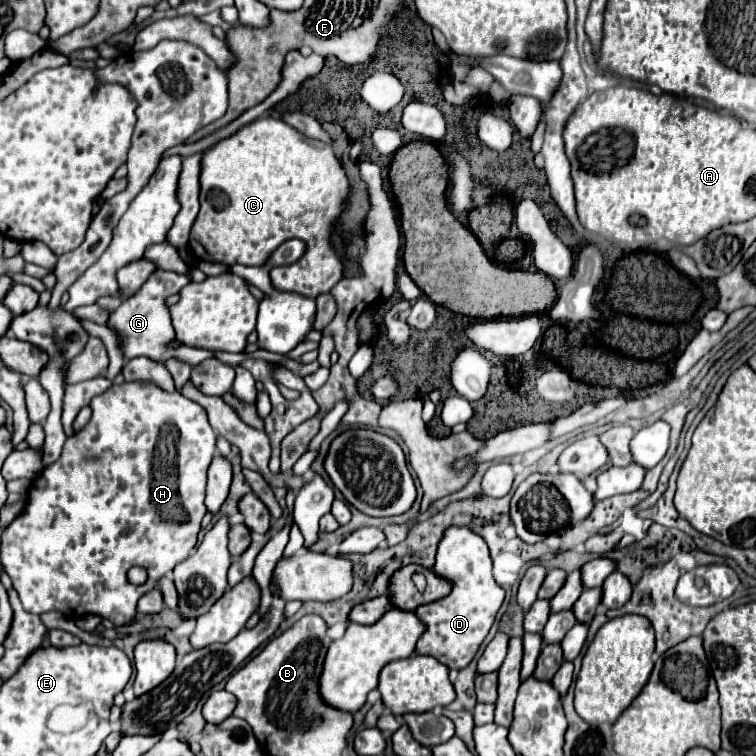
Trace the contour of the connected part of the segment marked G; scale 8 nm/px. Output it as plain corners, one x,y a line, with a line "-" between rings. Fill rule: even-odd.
153,271
151,277
143,283
143,287
129,299
125,299
111,315
107,321
107,327
115,331
117,339
119,339
119,347
125,355
125,359
135,359
135,357
149,357
151,361
157,363
165,363
169,359
177,359
183,363
189,363
191,367
199,365
205,359
215,357
213,351
207,349
191,349
187,345
179,345
179,347
171,347
171,341
175,341
175,331
171,325
171,317
165,305
165,297
179,293
181,287
185,287
189,283
187,275
179,275
179,273
171,273
171,271

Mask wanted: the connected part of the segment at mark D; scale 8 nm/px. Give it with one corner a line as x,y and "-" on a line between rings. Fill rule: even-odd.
449,527
439,543
437,561
433,571
451,583
451,593
433,603
415,609
417,617
427,625
427,631
417,641
419,655
431,655
449,669
465,669
483,639
487,637
499,607
503,605
505,591
495,583
491,575
491,557
487,543
475,535
469,527

